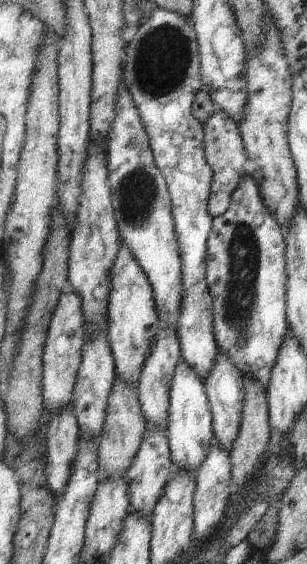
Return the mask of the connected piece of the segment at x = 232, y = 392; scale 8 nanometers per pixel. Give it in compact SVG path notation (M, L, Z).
M219 349L215 366L204 380L214 419L214 439L226 453L232 449L239 430L244 397L242 377L234 363Z

